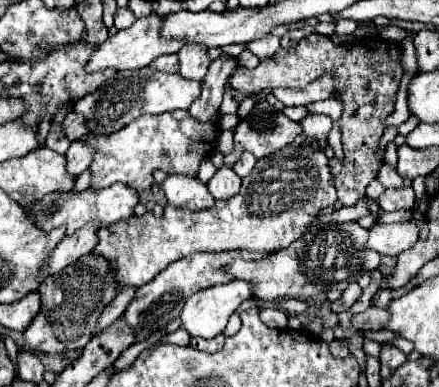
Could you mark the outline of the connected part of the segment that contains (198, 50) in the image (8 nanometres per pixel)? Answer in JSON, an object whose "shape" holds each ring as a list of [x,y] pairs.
{"shape":[[[182,47],[178,51],[178,61],[180,61],[180,75],[184,79],[194,79],[200,81],[210,65],[210,59],[202,47]]]}

